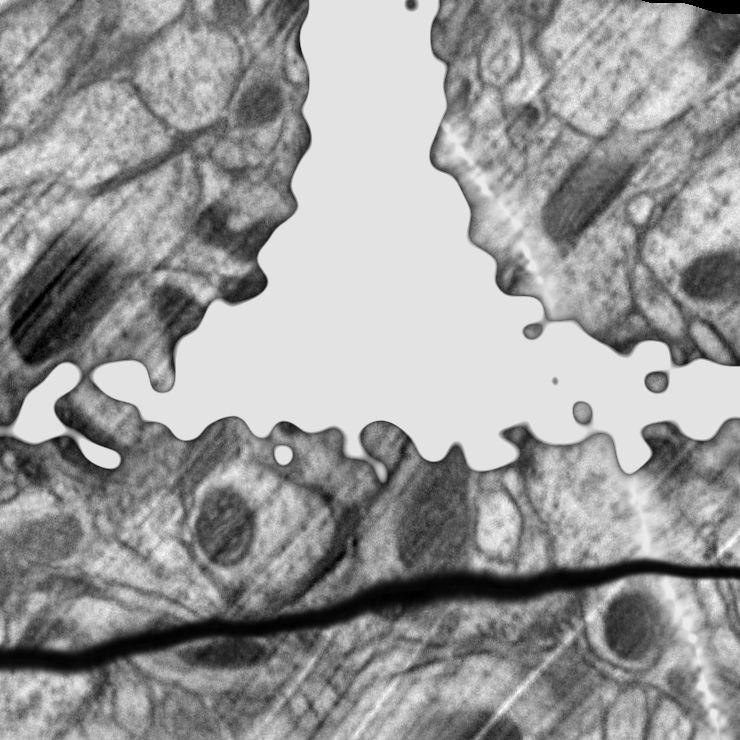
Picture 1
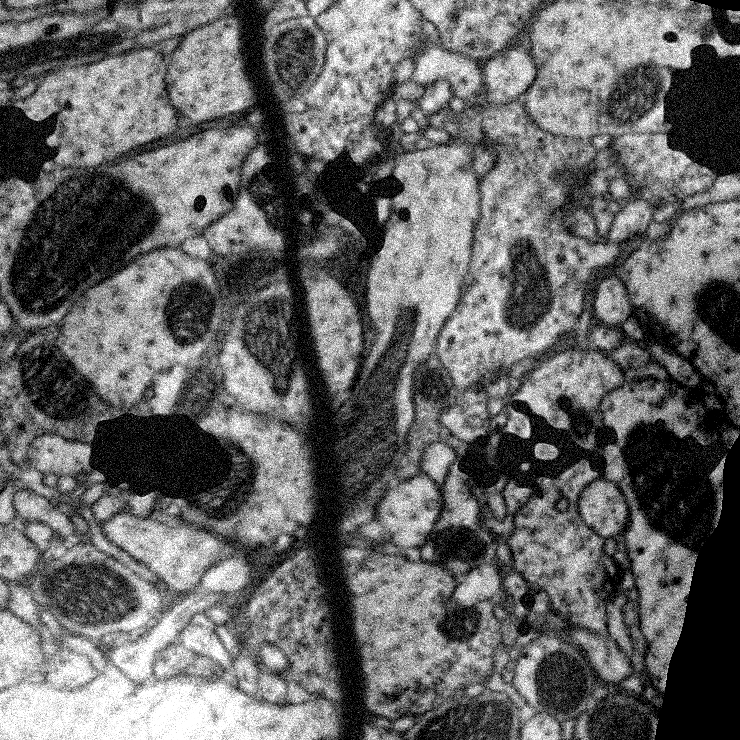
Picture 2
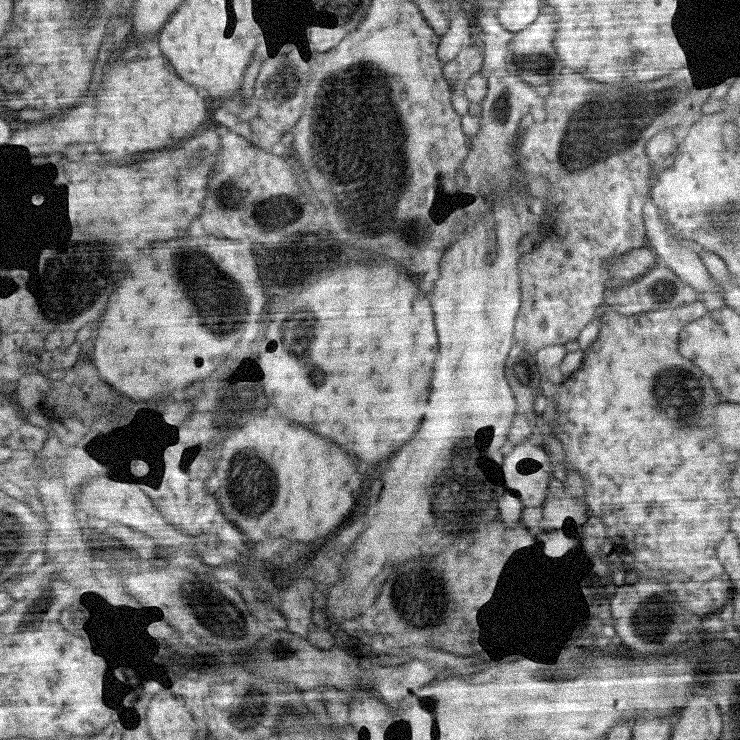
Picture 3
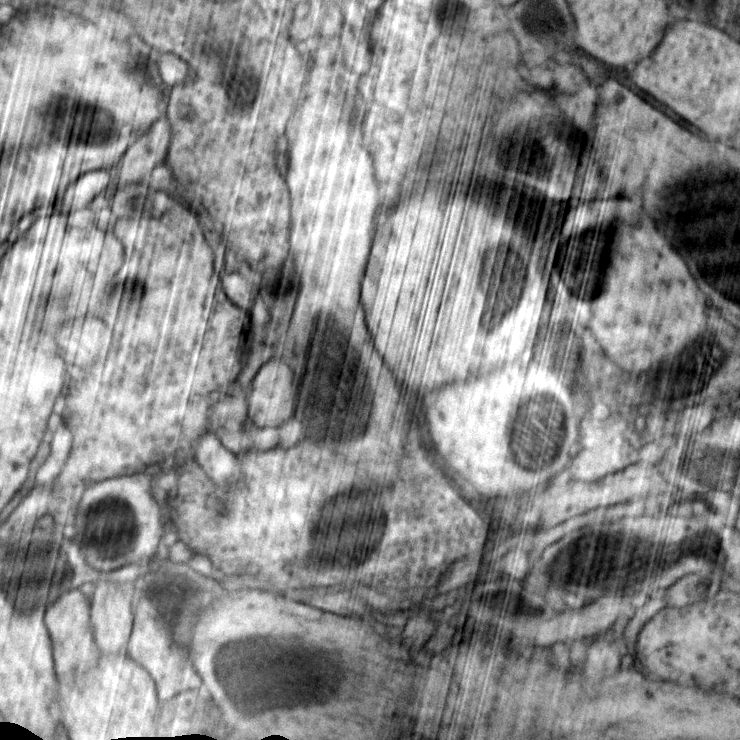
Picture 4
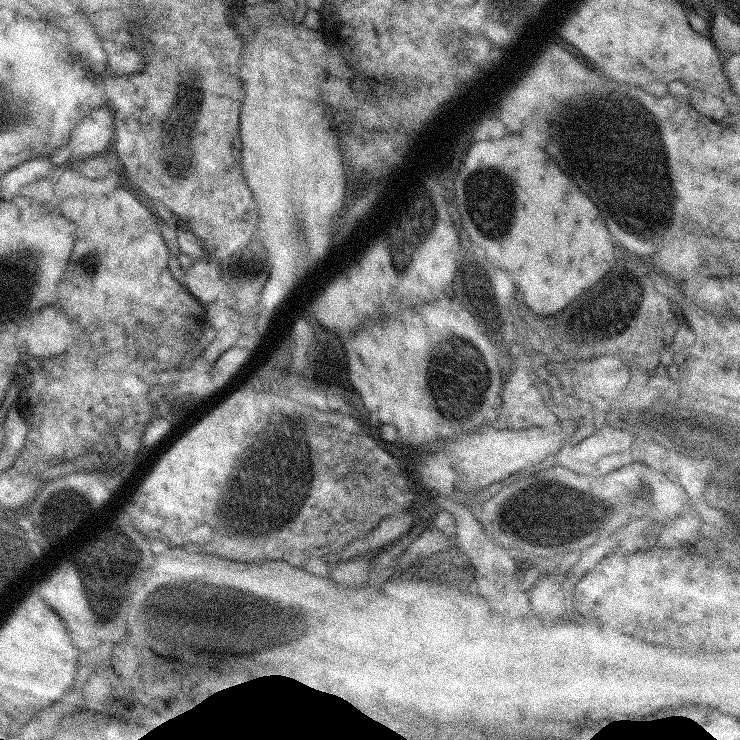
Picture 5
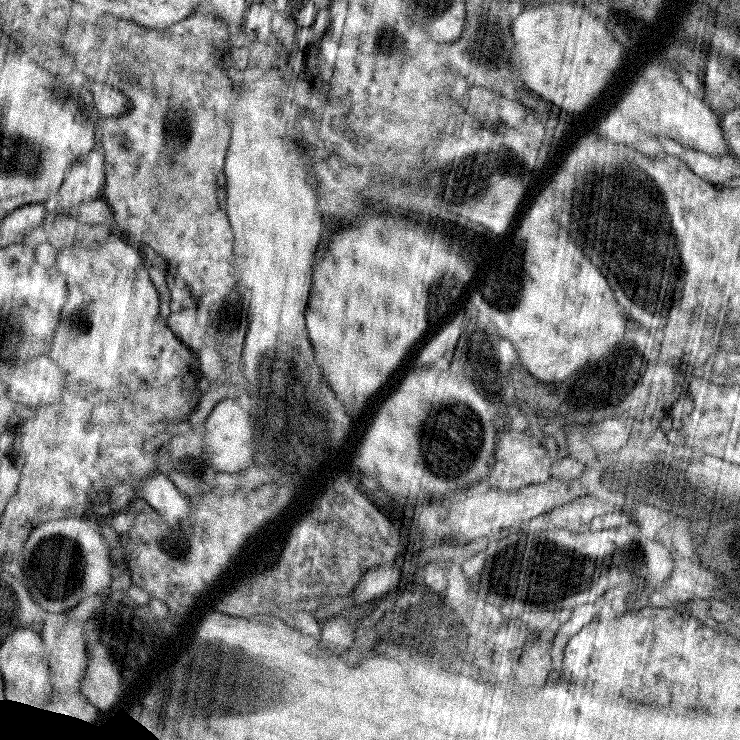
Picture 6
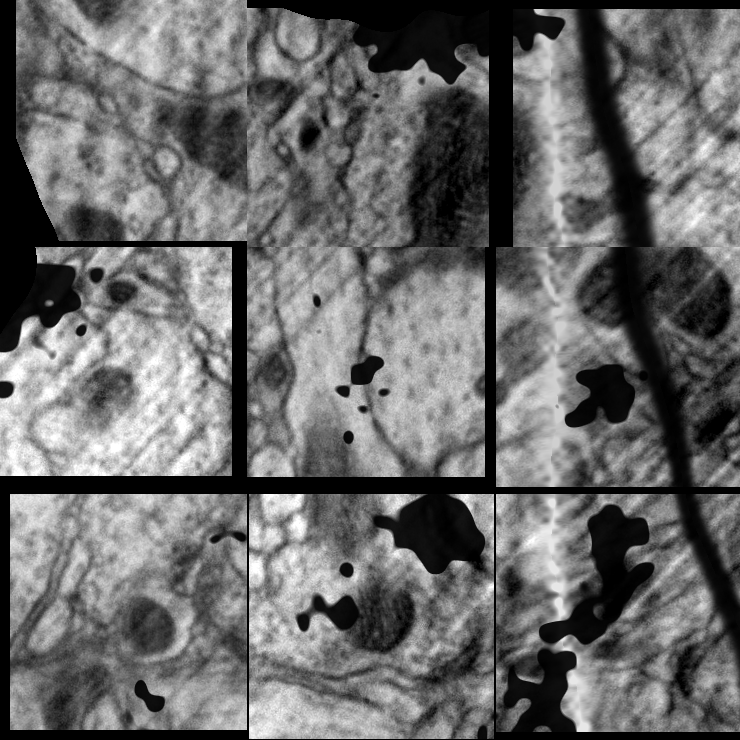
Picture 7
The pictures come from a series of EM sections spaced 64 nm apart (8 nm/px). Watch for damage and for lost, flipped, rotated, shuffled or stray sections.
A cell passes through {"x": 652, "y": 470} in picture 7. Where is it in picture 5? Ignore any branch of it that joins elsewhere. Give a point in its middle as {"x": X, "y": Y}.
{"x": 530, "y": 409}

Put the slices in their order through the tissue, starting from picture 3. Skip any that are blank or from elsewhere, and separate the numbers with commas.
3, 7, 1, 4, 6, 5, 2

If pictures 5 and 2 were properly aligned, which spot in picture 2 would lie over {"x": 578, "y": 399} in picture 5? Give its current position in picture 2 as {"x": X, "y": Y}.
{"x": 75, "y": 478}

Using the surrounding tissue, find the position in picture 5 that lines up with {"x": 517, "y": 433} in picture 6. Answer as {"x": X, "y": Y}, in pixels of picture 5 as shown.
{"x": 522, "y": 372}

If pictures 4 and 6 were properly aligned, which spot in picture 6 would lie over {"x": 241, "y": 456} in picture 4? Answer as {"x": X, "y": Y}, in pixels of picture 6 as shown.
{"x": 197, "y": 501}

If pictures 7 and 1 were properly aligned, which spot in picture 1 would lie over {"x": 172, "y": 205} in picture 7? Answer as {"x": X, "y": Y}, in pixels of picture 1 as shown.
{"x": 633, "y": 252}

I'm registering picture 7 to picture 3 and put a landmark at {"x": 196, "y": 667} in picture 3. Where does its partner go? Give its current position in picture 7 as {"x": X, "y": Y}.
{"x": 616, "y": 656}

